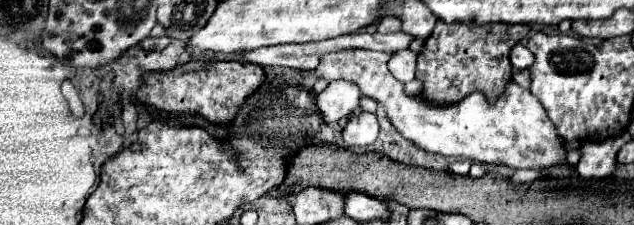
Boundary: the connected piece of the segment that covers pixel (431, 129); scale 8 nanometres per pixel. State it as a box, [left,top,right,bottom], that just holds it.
[310,48,566,168]

